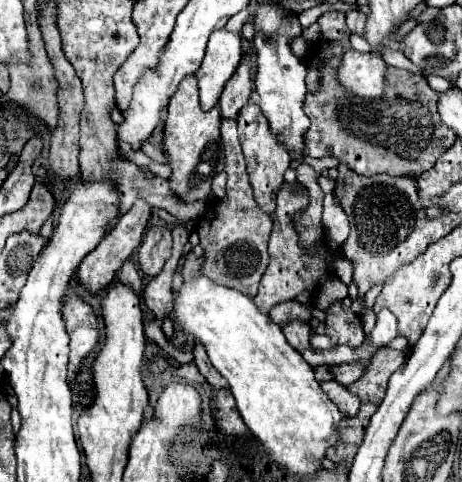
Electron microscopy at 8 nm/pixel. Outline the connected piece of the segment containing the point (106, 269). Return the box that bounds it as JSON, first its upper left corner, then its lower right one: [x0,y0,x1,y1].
[79,196,151,294]

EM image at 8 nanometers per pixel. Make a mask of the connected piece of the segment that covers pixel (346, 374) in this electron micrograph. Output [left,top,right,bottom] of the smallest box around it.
[329,364,367,384]

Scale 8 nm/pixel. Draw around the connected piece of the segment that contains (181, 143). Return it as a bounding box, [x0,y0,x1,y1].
[163,74,225,200]

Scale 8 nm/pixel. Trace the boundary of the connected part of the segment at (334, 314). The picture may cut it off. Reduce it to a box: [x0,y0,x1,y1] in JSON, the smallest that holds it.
[327,302,365,346]

